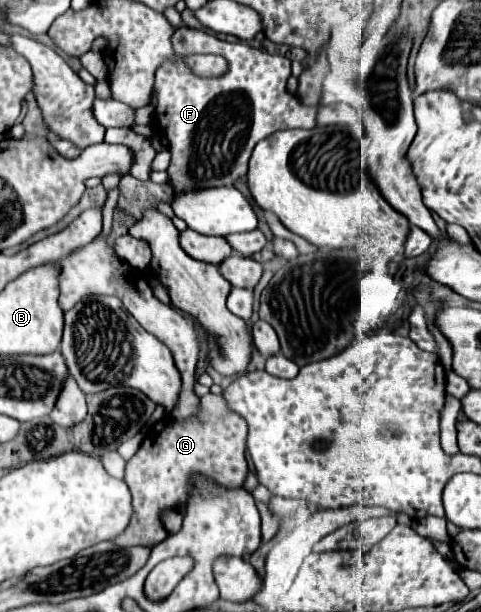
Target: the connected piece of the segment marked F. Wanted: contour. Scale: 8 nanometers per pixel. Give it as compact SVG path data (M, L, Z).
M181 27L173 35L173 47L177 55L193 55L193 53L213 53L223 55L229 61L229 71L219 79L201 79L195 77L183 63L165 63L155 73L153 85L153 105L155 105L155 121L159 133L169 141L171 165L169 185L173 187L175 195L187 191L201 191L211 187L229 187L235 185L237 179L245 177L247 163L251 157L253 147L269 137L275 131L283 129L313 129L317 125L317 107L301 103L295 95L287 93L285 83L291 75L291 61L283 55L269 55L267 51L259 51L255 47L243 43L227 43L221 41L205 31Z

